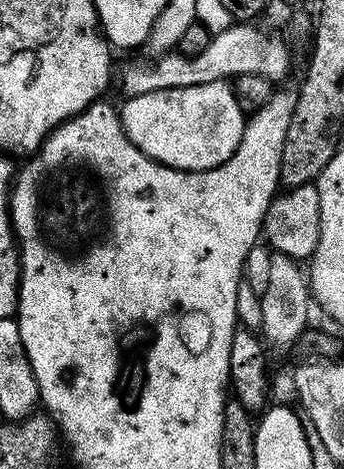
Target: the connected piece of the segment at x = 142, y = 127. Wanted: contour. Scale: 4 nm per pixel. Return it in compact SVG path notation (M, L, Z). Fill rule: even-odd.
M227 80L145 92L124 103L119 118L131 143L141 148L145 156L175 170L212 170L225 164L243 135L245 115L232 83Z

